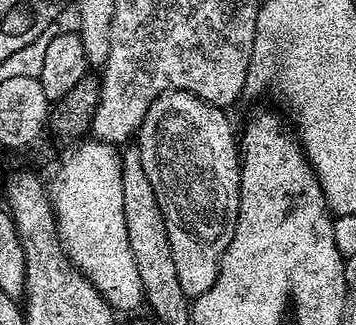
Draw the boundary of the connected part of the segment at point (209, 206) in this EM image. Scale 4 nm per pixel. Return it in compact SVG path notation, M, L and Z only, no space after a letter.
M167 90L151 103L141 128L135 134L135 144L142 153L143 170L151 181L166 223L179 286L189 299L203 295L203 291L215 283L223 255L235 235L235 223L239 216L241 155L238 138L233 138L233 125L227 114L224 108L205 102L195 94Z

